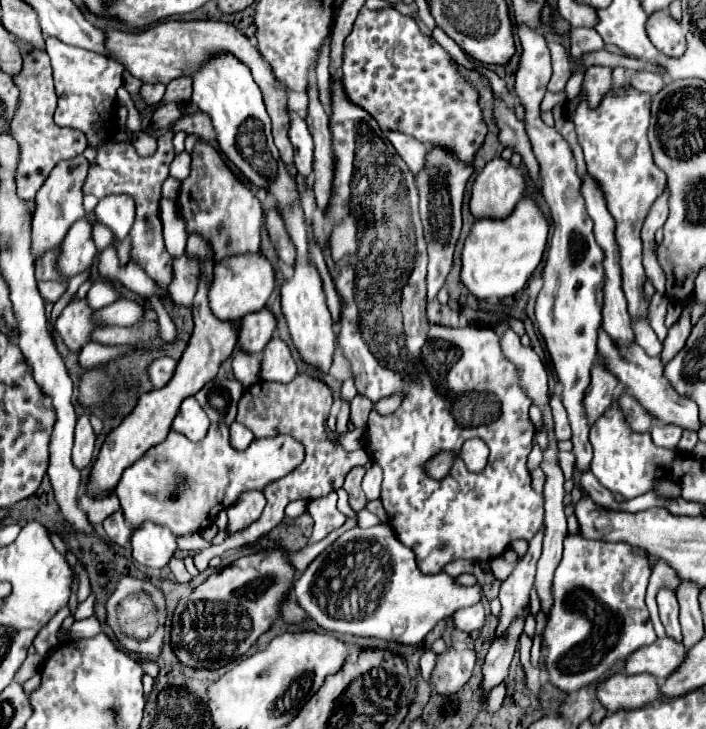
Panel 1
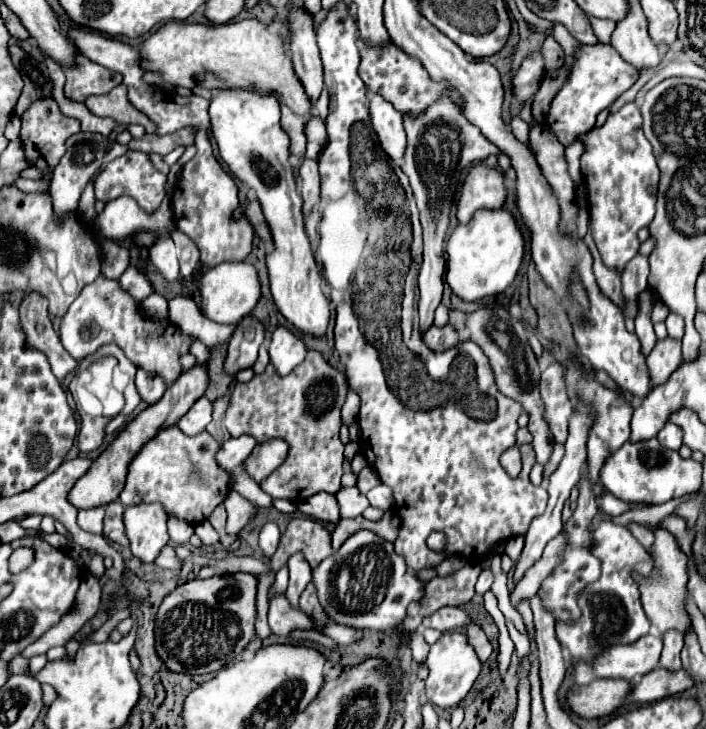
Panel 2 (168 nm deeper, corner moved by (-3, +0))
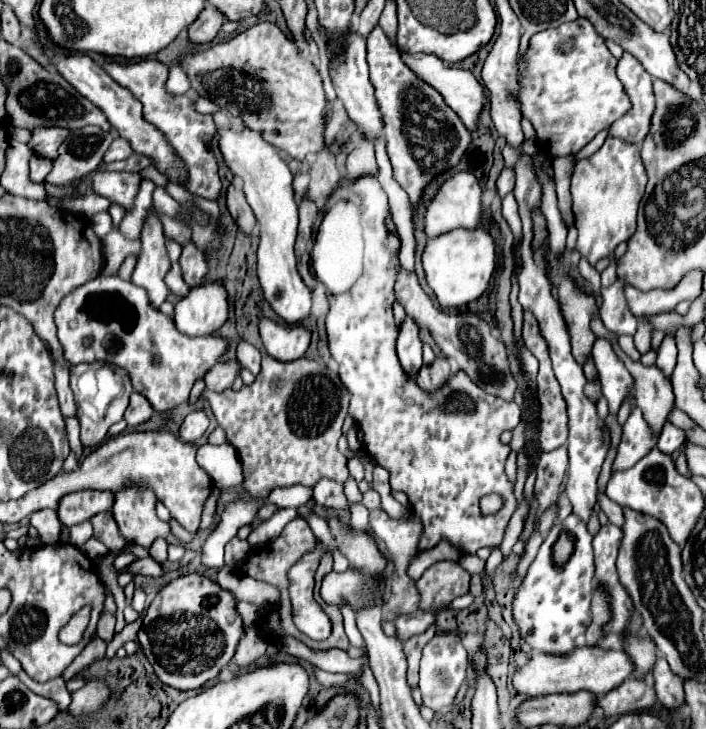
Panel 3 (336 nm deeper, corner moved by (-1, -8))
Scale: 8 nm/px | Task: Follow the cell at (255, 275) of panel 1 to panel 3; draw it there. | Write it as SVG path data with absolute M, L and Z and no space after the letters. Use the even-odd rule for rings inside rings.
M219 280L199 284L175 304L177 328L187 336L209 336L229 320L229 296Z

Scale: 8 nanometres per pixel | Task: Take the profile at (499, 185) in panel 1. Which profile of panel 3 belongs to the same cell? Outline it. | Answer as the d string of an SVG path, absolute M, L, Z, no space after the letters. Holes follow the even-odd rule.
M461 172L449 178L427 206L427 214L425 214L427 238L441 236L455 228L477 228L481 224L481 196L483 196L483 190L471 172Z

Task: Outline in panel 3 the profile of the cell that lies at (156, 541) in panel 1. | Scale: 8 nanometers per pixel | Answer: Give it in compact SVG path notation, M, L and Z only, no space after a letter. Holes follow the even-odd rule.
M127 488L125 492L115 492L111 512L127 542L149 548L155 538L167 538L169 524L157 518L155 504L157 498L151 490Z

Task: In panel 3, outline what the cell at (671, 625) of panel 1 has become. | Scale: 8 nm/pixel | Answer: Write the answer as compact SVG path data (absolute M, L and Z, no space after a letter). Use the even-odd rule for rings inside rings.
M663 656L657 658L653 676L655 676L655 690L659 702L669 710L677 710L683 704L683 678L671 672Z

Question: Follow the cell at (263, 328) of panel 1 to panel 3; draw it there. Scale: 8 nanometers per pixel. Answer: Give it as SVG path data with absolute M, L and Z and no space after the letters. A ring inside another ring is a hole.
M227 360L221 362L217 366L213 366L207 374L205 374L205 386L213 392L223 392L227 388L233 386L233 380L241 374L241 364L237 364L237 360Z

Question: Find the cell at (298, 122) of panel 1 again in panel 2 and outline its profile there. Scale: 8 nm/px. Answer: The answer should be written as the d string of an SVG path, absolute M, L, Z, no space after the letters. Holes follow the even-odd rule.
M303 160L299 168L301 176L301 196L303 196L303 212L311 214L313 206L319 202L319 172L317 160Z

